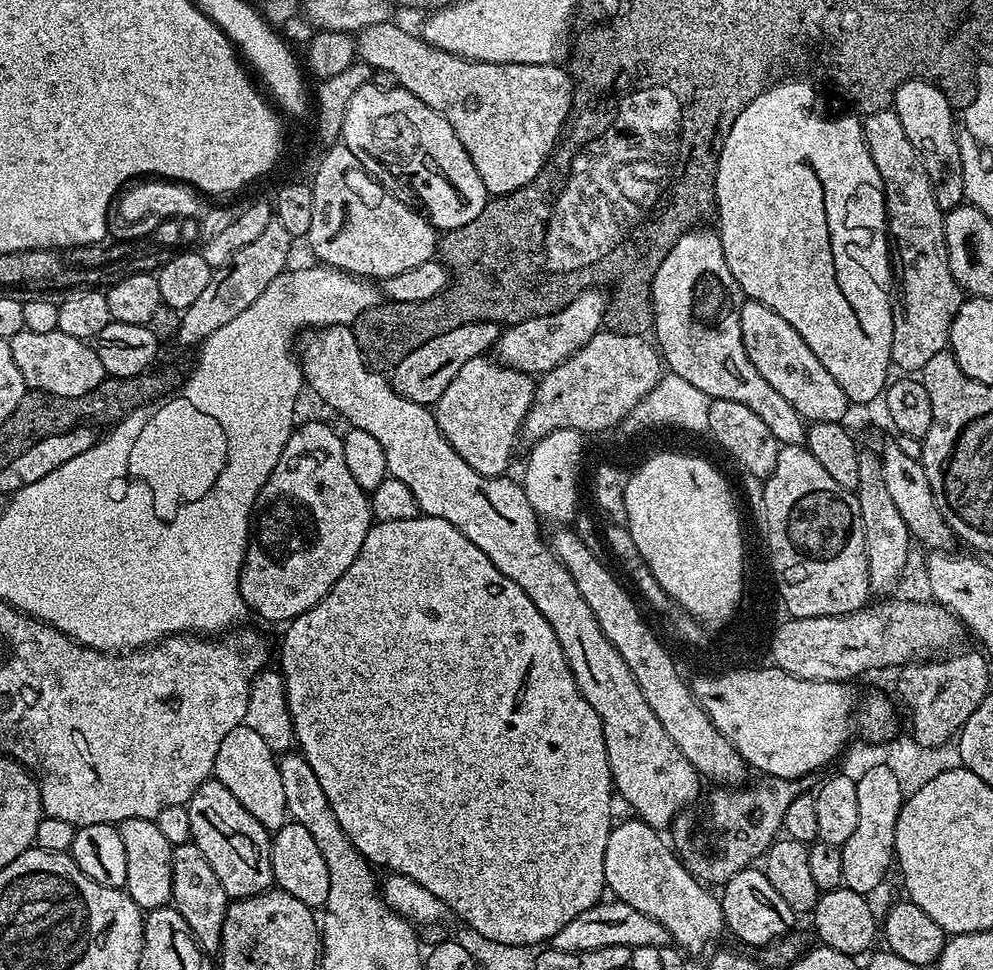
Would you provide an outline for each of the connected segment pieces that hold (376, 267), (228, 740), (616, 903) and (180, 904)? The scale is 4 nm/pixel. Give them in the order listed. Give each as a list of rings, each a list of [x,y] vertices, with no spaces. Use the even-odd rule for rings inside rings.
[[[403,199],[398,202],[388,202],[386,200],[384,204],[386,206],[380,206],[380,208],[382,210],[386,208],[386,222],[384,220],[380,222],[378,218],[370,218],[372,222],[376,222],[376,228],[368,228],[368,224],[364,224],[364,228],[356,228],[358,222],[354,224],[354,228],[346,228],[326,248],[326,252],[322,252],[324,257],[320,259],[319,263],[330,268],[337,268],[340,272],[347,272],[356,278],[371,278],[373,281],[383,282],[390,279],[391,276],[408,272],[411,268],[422,266],[427,260],[433,259],[438,252],[438,243],[436,244],[436,236],[438,237],[437,229],[423,215],[420,217],[418,213],[411,212]]]
[[[245,723],[239,724],[218,746],[218,758],[214,758],[212,767],[214,778],[242,802],[242,806],[258,822],[267,828],[269,833],[277,832],[283,824],[289,823],[290,817],[286,806],[286,793],[282,790],[282,774],[277,753],[255,730],[250,730]]]
[[[612,898],[607,902],[595,904],[590,910],[578,914],[578,918],[566,922],[558,934],[551,938],[551,947],[563,952],[585,952],[586,950],[598,950],[602,946],[626,946],[637,948],[638,946],[662,946],[669,943],[670,937],[666,926],[654,918],[650,918],[642,910],[636,910],[634,906],[623,904],[622,901]]]
[[[178,844],[172,850],[172,899],[171,903],[182,914],[186,926],[190,926],[192,936],[200,947],[209,954],[219,953],[224,935],[222,926],[226,922],[226,914],[230,897],[222,890],[222,882],[218,882],[218,874],[210,870],[210,862],[198,850],[196,844]]]

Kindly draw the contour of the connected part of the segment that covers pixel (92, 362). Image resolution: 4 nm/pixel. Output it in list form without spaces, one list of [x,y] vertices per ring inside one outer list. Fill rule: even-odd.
[[[27,330],[14,334],[10,341],[14,362],[22,370],[22,378],[29,389],[49,392],[52,396],[74,398],[94,390],[106,378],[104,366],[91,343],[61,332],[38,334]]]

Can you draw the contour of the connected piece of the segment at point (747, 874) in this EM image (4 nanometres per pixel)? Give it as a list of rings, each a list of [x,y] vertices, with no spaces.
[[[749,866],[743,868],[734,878],[730,878],[722,886],[719,893],[722,914],[724,915],[725,929],[733,932],[738,939],[746,944],[760,944],[767,946],[781,938],[787,937],[792,923],[798,920],[797,913],[786,906],[784,899],[774,891],[774,886],[765,878],[759,867]]]

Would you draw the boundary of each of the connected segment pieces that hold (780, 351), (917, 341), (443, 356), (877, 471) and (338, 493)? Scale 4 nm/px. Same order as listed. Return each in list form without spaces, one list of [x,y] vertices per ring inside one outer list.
[[[759,311],[753,314],[752,324],[744,322],[740,325],[746,354],[750,354],[750,362],[754,362],[758,374],[762,374],[762,378],[766,378],[766,382],[770,382],[770,386],[774,386],[774,390],[778,390],[778,394],[782,394],[782,398],[786,398],[805,421],[841,423],[850,409],[850,401],[842,386],[830,378],[830,370],[814,358],[814,350],[802,342],[794,326],[773,312]]]
[[[872,110],[863,117],[862,125],[865,146],[869,150],[870,158],[873,159],[873,164],[880,175],[880,184],[884,189],[884,209],[888,212],[888,234],[891,247],[894,249],[894,272],[898,280],[900,276],[900,297],[895,297],[892,310],[892,363],[897,369],[900,367],[901,370],[904,371],[901,373],[918,374],[926,366],[926,362],[930,362],[930,358],[934,358],[934,354],[945,351],[946,345],[948,344],[948,335],[952,329],[952,323],[958,314],[958,310],[964,305],[966,296],[951,274],[946,234],[944,233],[945,213],[941,212],[938,202],[934,198],[932,184],[926,178],[926,174],[922,170],[920,155],[916,153],[914,146],[910,146],[910,138],[906,138],[906,130],[902,130],[902,122],[898,122],[898,114],[894,110]]]
[[[478,322],[457,328],[454,332],[443,332],[410,350],[405,356],[395,361],[396,369],[390,372],[392,389],[410,402],[425,406],[435,405],[442,398],[446,386],[460,373],[464,365],[472,359],[481,357],[495,345],[502,331],[501,325],[494,322]]]
[[[861,454],[858,458],[858,486],[855,488],[858,506],[862,514],[864,537],[868,547],[868,583],[871,591],[888,592],[900,580],[900,575],[908,568],[908,540],[910,533],[898,506],[886,487],[886,478],[882,478],[880,456]]]
[[[312,420],[293,431],[278,458],[278,466],[262,486],[254,509],[254,527],[250,533],[244,569],[240,572],[240,596],[245,609],[257,612],[266,620],[291,622],[309,612],[338,578],[346,574],[362,550],[362,542],[374,523],[369,493],[354,482],[354,474],[346,466],[344,438],[328,424]]]

